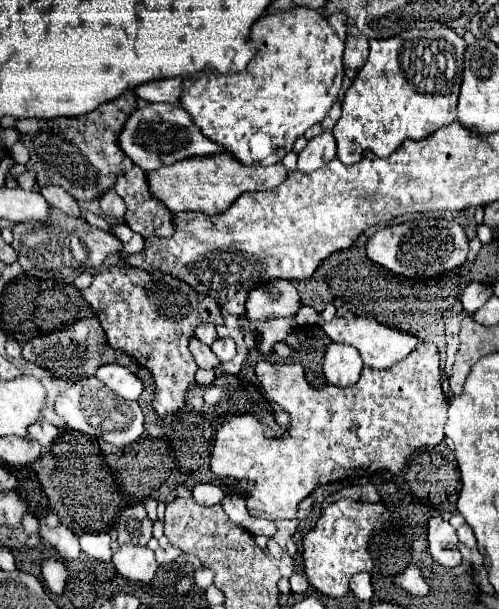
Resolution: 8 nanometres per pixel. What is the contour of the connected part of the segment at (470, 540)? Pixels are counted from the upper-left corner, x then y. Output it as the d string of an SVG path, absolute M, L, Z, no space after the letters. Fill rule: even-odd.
M462 524L462 526L458 528L458 540L460 540L462 544L466 544L466 546L476 546L474 532L472 532L472 528L470 528L468 524Z

